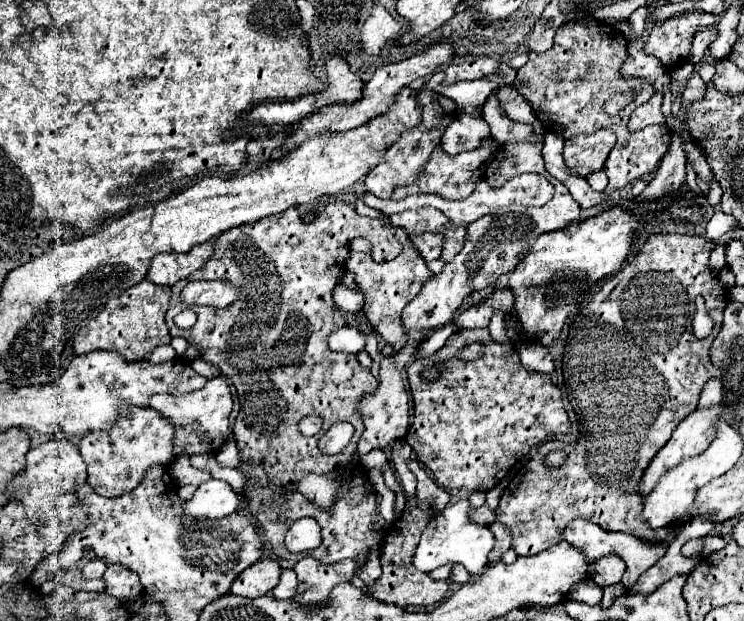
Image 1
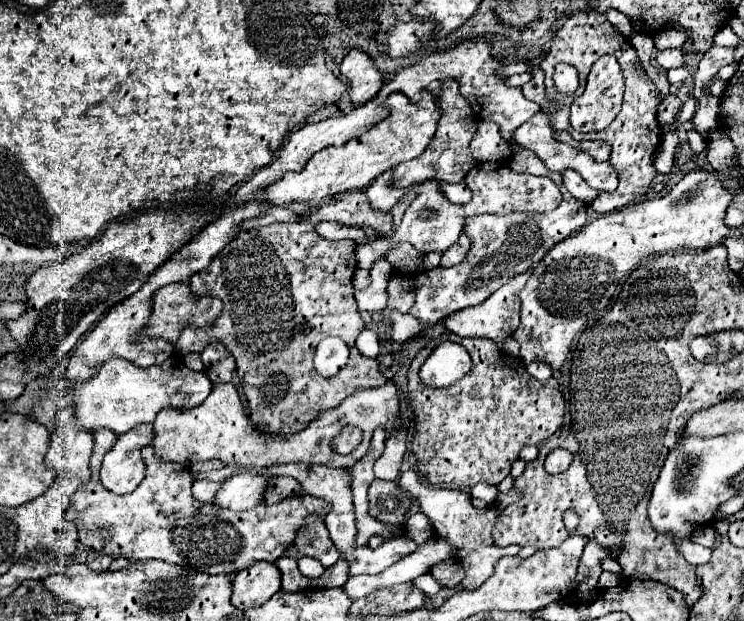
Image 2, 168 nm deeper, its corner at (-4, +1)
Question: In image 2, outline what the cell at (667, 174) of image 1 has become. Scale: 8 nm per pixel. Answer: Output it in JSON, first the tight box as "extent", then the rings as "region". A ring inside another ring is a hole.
{"extent":[693,95,719,135],"region":[[[705,95],[705,97],[701,97],[701,99],[697,99],[697,113],[695,113],[695,117],[693,117],[693,129],[695,131],[699,131],[701,135],[709,135],[711,131],[715,131],[717,129],[717,113],[719,113],[719,99],[717,97],[713,97],[713,95]]]}

